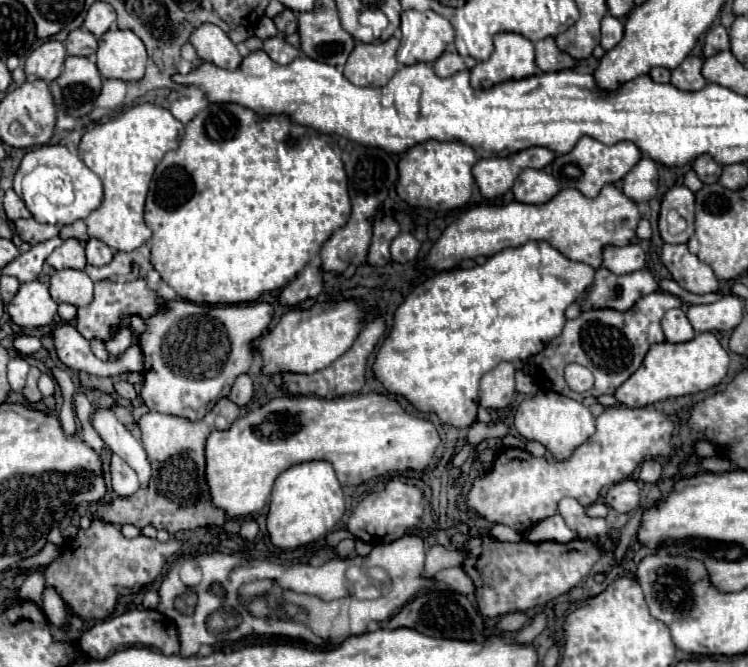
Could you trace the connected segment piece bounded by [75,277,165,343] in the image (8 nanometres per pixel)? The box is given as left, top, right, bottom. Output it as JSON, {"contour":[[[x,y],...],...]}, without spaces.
{"contour":[[[105,279],[95,283],[95,299],[93,303],[79,307],[75,327],[85,339],[99,339],[99,341],[109,341],[115,337],[115,333],[121,329],[121,317],[123,315],[141,315],[143,319],[153,317],[161,307],[165,305],[163,299],[157,297],[155,291],[147,287],[145,279],[133,279],[133,281],[115,281],[115,279]]]}

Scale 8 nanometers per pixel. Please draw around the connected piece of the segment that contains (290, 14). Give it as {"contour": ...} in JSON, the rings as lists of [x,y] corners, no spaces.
{"contour":[[[283,9],[275,19],[275,27],[283,35],[293,35],[297,31],[297,15],[291,9]]]}

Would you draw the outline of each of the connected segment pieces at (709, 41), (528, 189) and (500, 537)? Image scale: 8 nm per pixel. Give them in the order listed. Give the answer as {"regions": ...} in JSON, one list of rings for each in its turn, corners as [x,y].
{"regions":[[[[715,25],[709,29],[705,37],[705,47],[703,47],[703,57],[713,57],[719,51],[729,49],[729,35],[723,25]]],[[[525,169],[513,185],[515,201],[533,203],[533,205],[549,201],[557,191],[559,191],[557,181],[553,181],[553,177],[547,175],[545,171],[537,169]]],[[[493,525],[491,527],[491,537],[497,537],[497,541],[521,541],[521,533],[507,525]]]]}

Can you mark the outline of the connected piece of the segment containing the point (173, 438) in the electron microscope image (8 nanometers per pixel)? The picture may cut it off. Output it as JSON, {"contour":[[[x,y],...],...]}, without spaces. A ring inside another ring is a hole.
{"contour":[[[227,397],[219,399],[201,423],[189,423],[181,417],[155,411],[143,415],[137,425],[141,431],[141,443],[153,467],[153,477],[149,479],[149,485],[141,487],[135,495],[115,497],[107,507],[105,521],[113,525],[131,523],[135,527],[153,525],[155,529],[167,529],[171,535],[185,529],[223,525],[225,511],[211,503],[205,479],[205,441],[213,431],[227,429],[235,419],[239,419],[239,415],[241,409]],[[217,417],[223,417],[227,423],[215,423]]]}

